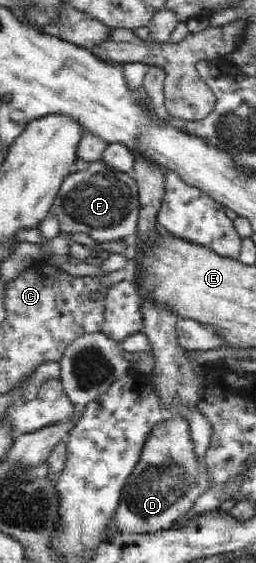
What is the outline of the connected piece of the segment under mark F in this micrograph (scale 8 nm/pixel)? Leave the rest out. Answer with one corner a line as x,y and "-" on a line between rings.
93,159
85,170
70,173
62,183
55,198
53,212
56,213
60,224
60,233
74,232
88,233
96,242
106,242
124,239
127,235
138,233
138,218
140,217
140,203
135,180
124,171
115,169
108,161

